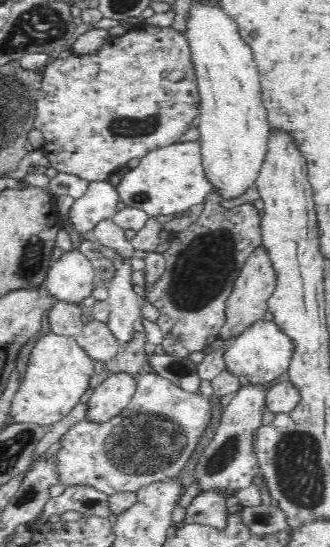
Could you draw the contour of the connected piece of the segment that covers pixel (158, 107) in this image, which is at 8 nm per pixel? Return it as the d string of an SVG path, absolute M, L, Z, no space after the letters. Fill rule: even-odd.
M146 22L133 25L125 34L110 36L96 52L51 58L39 72L41 81L33 102L32 124L44 138L41 148L57 171L88 182L108 181L112 173L131 159L140 159L153 149L178 143L198 116L191 48L187 37L170 27L152 26Z

